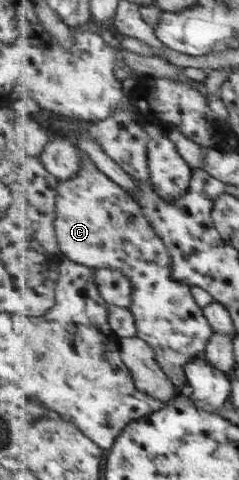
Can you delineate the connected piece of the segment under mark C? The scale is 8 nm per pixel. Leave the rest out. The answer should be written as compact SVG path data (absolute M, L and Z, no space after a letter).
M79 148L79 151L82 161L79 173L74 178L62 181L56 195L54 227L61 247L61 256L93 269L121 270L130 277L135 293L133 305L129 308L136 321L137 336L153 347L159 366L170 377L177 393L185 394L188 385L185 366L205 354L210 339L216 334L214 327L211 327L203 308L196 303L192 287L174 278L173 258L169 255L163 239L155 233L155 228L151 227L151 220L143 211L141 203L126 188L102 172L84 149Z

